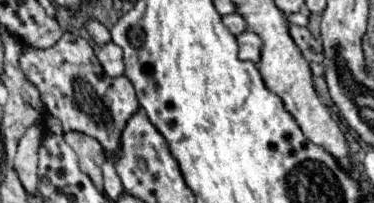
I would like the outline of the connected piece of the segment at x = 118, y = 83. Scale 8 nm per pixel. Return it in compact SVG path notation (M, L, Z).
M65 33L49 49L35 49L25 45L21 69L27 81L39 89L49 113L61 121L65 133L85 133L97 139L103 145L105 153L121 155L121 133L127 121L139 111L137 93L125 75L109 77L103 71L87 39Z

